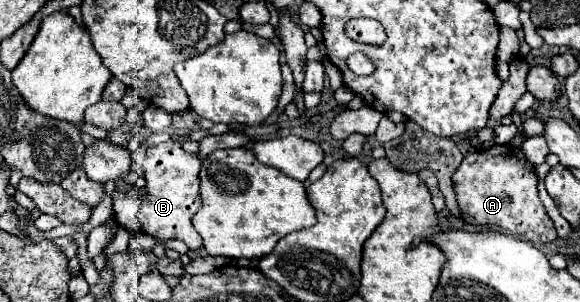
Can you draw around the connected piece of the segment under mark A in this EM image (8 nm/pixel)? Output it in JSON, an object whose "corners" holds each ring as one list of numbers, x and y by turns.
{"corners":[[504,144,464,154,462,164,452,176,462,218,472,226,496,226,520,240,536,246,556,240,556,228,538,198,538,178,534,166,528,164,520,146]]}

